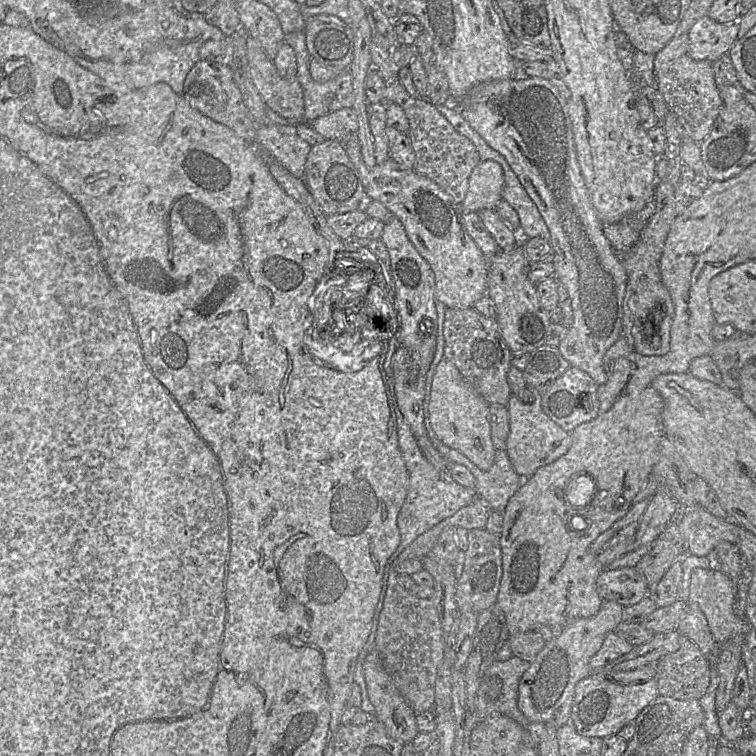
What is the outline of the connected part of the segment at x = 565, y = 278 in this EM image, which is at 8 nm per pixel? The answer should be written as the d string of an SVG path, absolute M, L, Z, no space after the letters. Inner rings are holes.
M546 78L504 79L474 86L459 101L459 111L485 142L505 158L548 227L554 254L553 277L567 289L573 310L572 325L558 350L570 366L587 373L596 384L604 384L607 375L603 358L622 330L627 274L621 256L605 237L603 225L589 199L576 157L567 100Z

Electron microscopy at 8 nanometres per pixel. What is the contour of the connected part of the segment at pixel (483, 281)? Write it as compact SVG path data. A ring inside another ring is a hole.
M356 133L351 135L344 148L360 173L368 196L373 201L382 203L394 217L399 219L415 249L430 265L435 275L436 302L444 304L447 309L473 308L478 300L487 295L488 260L469 236L463 225L461 220L461 204L453 203L450 195L443 191L433 180L415 172L413 169L402 170L391 158L380 165L369 168L363 160Z

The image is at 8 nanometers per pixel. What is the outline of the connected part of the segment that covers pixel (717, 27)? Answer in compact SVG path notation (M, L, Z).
M708 16L697 20L689 31L687 55L694 60L714 62L727 54L738 39L739 24L719 23Z

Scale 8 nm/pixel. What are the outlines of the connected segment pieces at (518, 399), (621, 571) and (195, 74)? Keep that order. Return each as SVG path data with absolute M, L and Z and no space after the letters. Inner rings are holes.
M526 387L518 395L511 394L507 410L509 413L509 435L506 452L516 473L523 479L531 477L537 469L553 463L567 453L571 446L570 433L553 422L543 411L542 396L533 388Z
M635 567L604 569L596 588L603 601L615 601L623 607L635 605L649 595L647 581Z
M200 59L185 78L182 96L203 115L227 126L248 143L252 144L254 142L257 128L244 104L230 66Z

